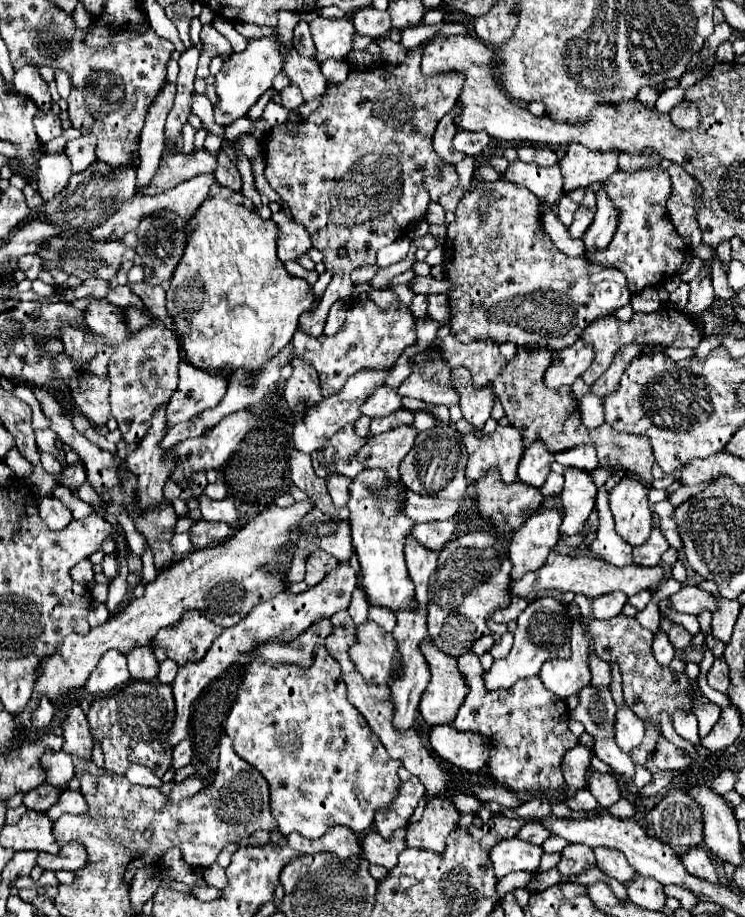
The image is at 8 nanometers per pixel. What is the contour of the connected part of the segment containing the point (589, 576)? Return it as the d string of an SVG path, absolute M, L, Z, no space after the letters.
M551 552L543 568L539 568L537 572L525 574L519 582L511 582L511 592L513 596L521 596L527 600L543 598L543 596L557 596L557 592L561 594L573 592L573 594L585 594L587 598L597 598L597 596L621 590L627 596L633 596L641 590L655 590L663 578L665 578L663 566L647 568L639 564L625 564L623 568L617 568L595 556L561 556L557 552Z

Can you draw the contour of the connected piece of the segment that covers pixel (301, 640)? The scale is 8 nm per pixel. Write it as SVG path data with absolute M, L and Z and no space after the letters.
M323 618L321 622L309 626L303 634L299 634L289 646L279 646L275 642L267 646L259 646L249 654L249 662L261 660L267 664L293 664L299 668L309 668L315 656L315 646L321 646L331 634L331 620Z

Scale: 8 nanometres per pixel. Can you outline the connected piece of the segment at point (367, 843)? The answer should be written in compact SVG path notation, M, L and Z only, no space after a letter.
M405 828L397 830L391 840L383 840L379 832L369 832L363 838L363 858L369 864L381 864L385 868L395 868L397 856L405 850Z

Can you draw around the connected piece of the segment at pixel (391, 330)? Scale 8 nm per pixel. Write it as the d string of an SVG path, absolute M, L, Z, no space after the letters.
M354 302L349 316L337 336L317 338L317 342L293 342L297 356L313 364L321 380L323 396L337 394L345 382L359 370L387 370L391 368L405 348L417 342L415 320L405 304L391 304L380 308L373 302Z

